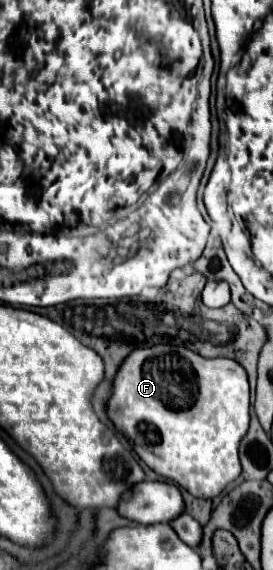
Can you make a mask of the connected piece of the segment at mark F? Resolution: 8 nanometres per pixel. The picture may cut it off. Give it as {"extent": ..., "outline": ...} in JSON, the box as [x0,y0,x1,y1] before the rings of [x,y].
{"extent":[106,344,250,498],"outline":[[[156,344],[134,350],[116,372],[106,414],[150,470],[176,482],[196,498],[218,496],[226,484],[234,482],[242,472],[238,446],[250,424],[250,388],[246,370],[236,360],[204,358],[176,344]]]}

